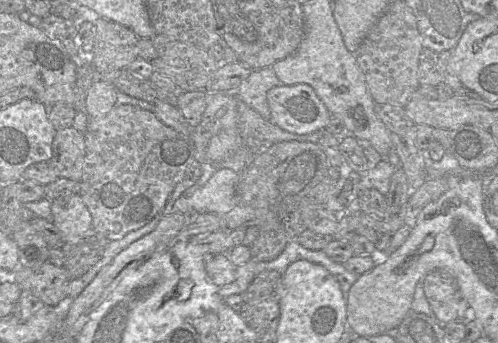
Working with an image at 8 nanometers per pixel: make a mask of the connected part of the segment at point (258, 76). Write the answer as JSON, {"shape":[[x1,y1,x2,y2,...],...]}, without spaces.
{"shape":[[271,67,254,69,236,90,237,97,255,110,263,119,271,120,271,111,267,101,269,89,283,83]]}

